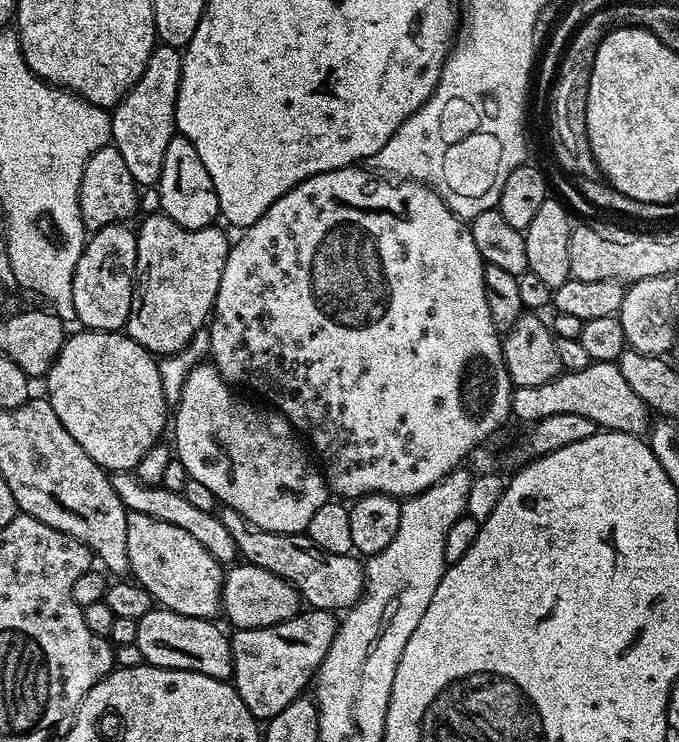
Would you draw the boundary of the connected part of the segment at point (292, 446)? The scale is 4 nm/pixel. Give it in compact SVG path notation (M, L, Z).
M201 362L190 370L172 418L176 458L183 464L188 477L207 487L221 505L237 510L264 530L301 535L307 531L315 511L328 502L330 493L323 473L314 464L312 466L303 441L283 415L274 410L269 413L257 411L233 392L228 381L220 377L215 364Z

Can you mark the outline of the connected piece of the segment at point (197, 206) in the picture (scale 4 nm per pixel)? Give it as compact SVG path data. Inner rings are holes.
M182 135L173 136L170 146L166 146L166 162L162 162L158 191L160 191L159 211L174 222L178 222L178 226L198 230L217 223L220 207L214 182L210 182L210 173L206 170L206 166L202 166L198 150L194 150L191 142Z

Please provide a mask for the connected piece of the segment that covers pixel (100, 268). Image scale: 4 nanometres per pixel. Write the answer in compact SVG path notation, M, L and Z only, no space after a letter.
M127 223L111 224L105 228L100 228L98 231L91 233L87 237L82 254L78 258L78 266L74 270L74 282L72 283L72 312L81 320L85 329L94 332L119 332L128 323L128 315L130 314L130 306L132 305L132 282L136 274L136 232L133 229L128 229Z

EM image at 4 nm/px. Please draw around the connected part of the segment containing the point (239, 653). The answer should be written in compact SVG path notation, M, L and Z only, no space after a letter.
M308 608L286 622L261 628L242 628L231 637L232 642L232 680L237 694L246 702L246 710L257 722L273 720L290 702L305 695L307 686L320 670L320 664L326 658L330 646L336 637L338 616L336 612L327 612L321 608Z

